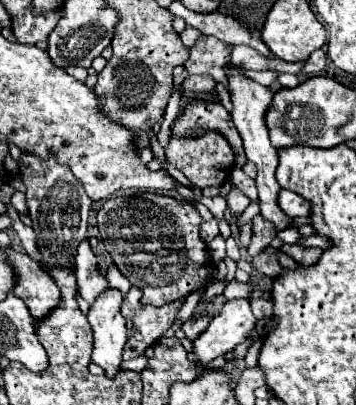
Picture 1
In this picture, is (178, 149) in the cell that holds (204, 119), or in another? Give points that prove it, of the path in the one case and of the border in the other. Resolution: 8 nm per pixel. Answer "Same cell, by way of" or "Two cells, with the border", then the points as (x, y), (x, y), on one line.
Two cells, with the border (171, 136), (178, 136), (179, 138), (181, 138), (185, 136), (205, 135), (209, 132), (219, 133), (230, 144), (231, 150), (234, 152), (235, 168)

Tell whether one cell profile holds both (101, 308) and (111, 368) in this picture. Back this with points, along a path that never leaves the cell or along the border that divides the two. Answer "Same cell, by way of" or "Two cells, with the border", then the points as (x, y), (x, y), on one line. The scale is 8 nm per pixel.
Same cell, by way of (106, 338)

